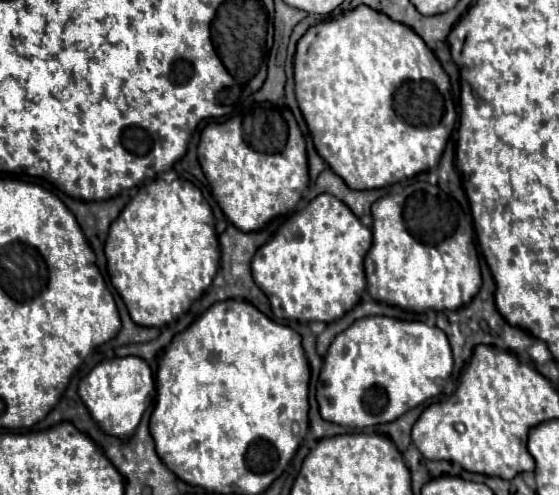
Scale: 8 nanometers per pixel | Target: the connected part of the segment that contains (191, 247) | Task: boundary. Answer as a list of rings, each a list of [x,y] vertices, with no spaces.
[[[189,180],[145,182],[109,228],[105,242],[107,274],[139,326],[163,326],[209,288],[219,268],[219,242],[213,212]]]

